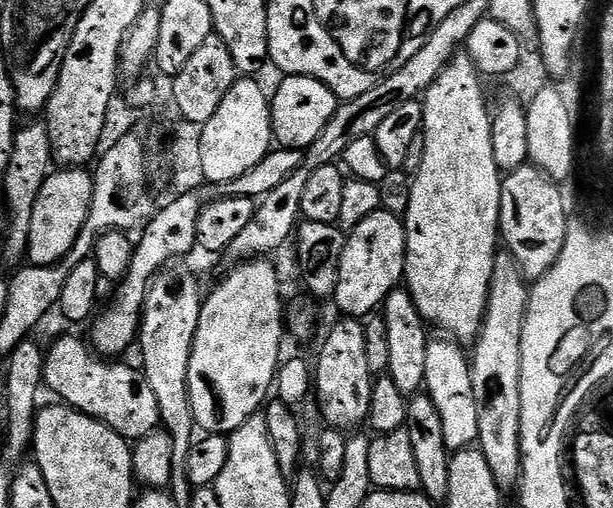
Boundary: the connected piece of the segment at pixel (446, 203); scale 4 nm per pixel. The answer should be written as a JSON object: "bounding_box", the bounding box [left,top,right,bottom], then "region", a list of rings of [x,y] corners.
{"bounding_box":[405,54,503,342],"region":[[[459,54],[452,59],[451,63],[447,65],[447,69],[439,75],[433,82],[433,86],[428,88],[425,95],[422,97],[421,103],[423,105],[423,130],[421,133],[421,152],[423,148],[423,161],[419,164],[419,173],[415,176],[415,185],[411,188],[411,197],[407,200],[407,216],[405,215],[405,223],[407,226],[407,270],[405,273],[405,287],[410,292],[413,302],[417,306],[417,310],[422,314],[423,319],[427,321],[428,325],[440,328],[440,333],[446,334],[448,337],[454,338],[459,342],[474,342],[479,339],[479,332],[483,328],[483,320],[487,316],[487,299],[491,294],[491,279],[493,278],[493,272],[495,270],[495,258],[497,255],[497,249],[501,244],[501,233],[499,231],[499,215],[501,214],[501,190],[503,189],[503,176],[501,175],[501,169],[497,166],[495,161],[495,151],[493,150],[493,138],[491,137],[491,121],[493,119],[492,113],[487,112],[487,96],[483,93],[483,83],[485,83],[484,77],[475,68],[475,64],[471,61],[471,58],[467,54]]]}

